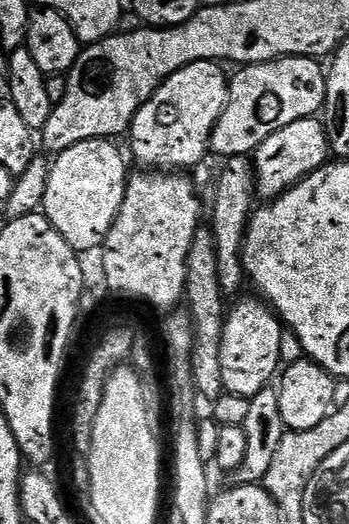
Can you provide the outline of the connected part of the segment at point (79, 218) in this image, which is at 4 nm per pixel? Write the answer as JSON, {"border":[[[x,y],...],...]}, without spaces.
{"border":[[[84,140],[54,158],[42,210],[78,253],[104,245],[126,193],[129,170],[112,140]]]}

